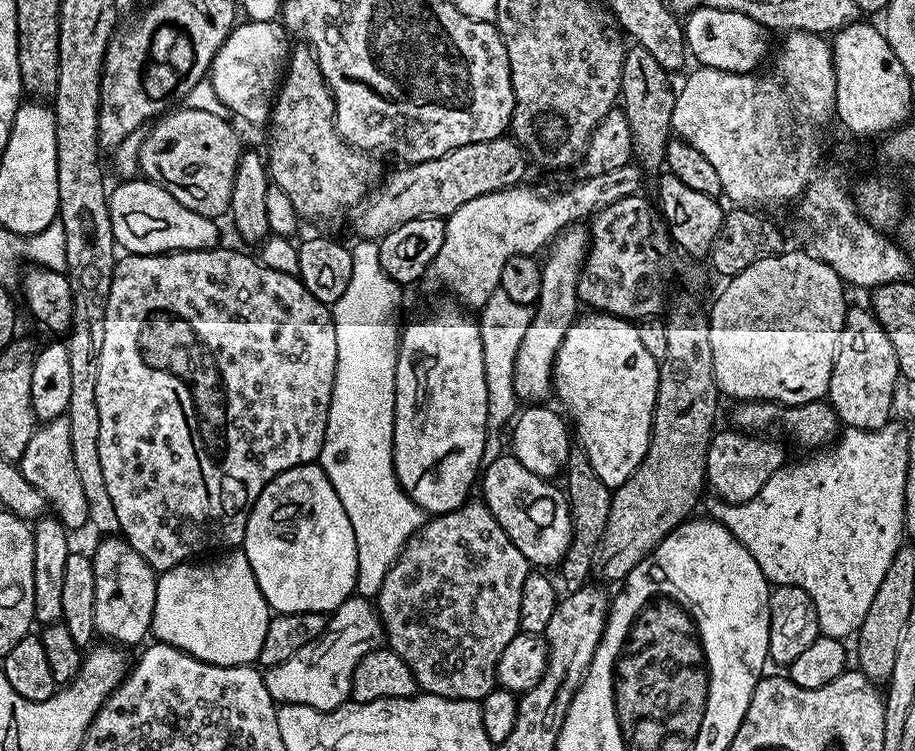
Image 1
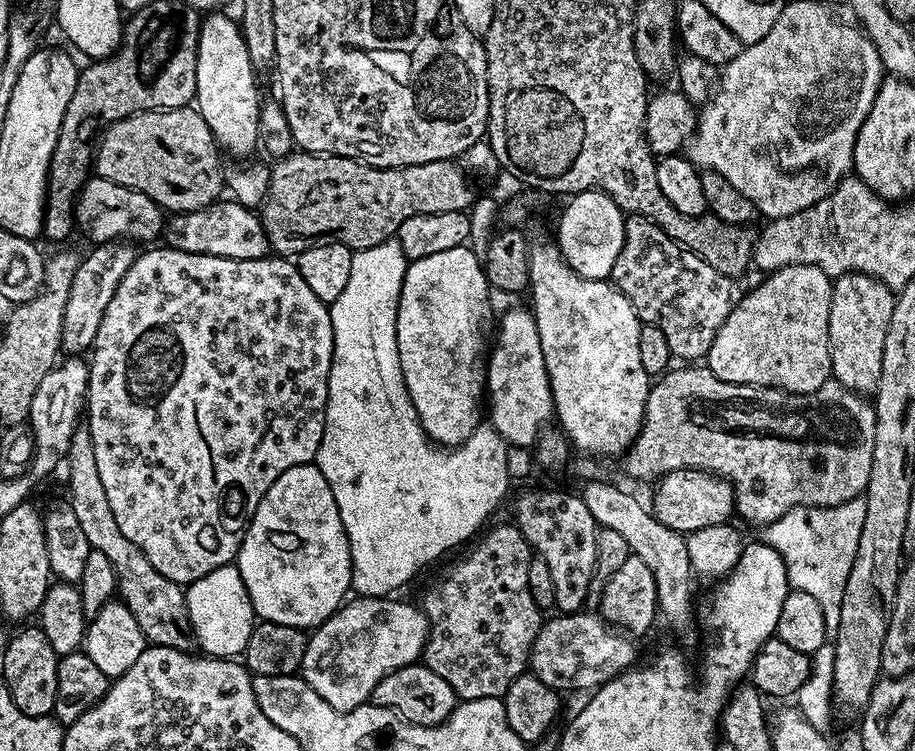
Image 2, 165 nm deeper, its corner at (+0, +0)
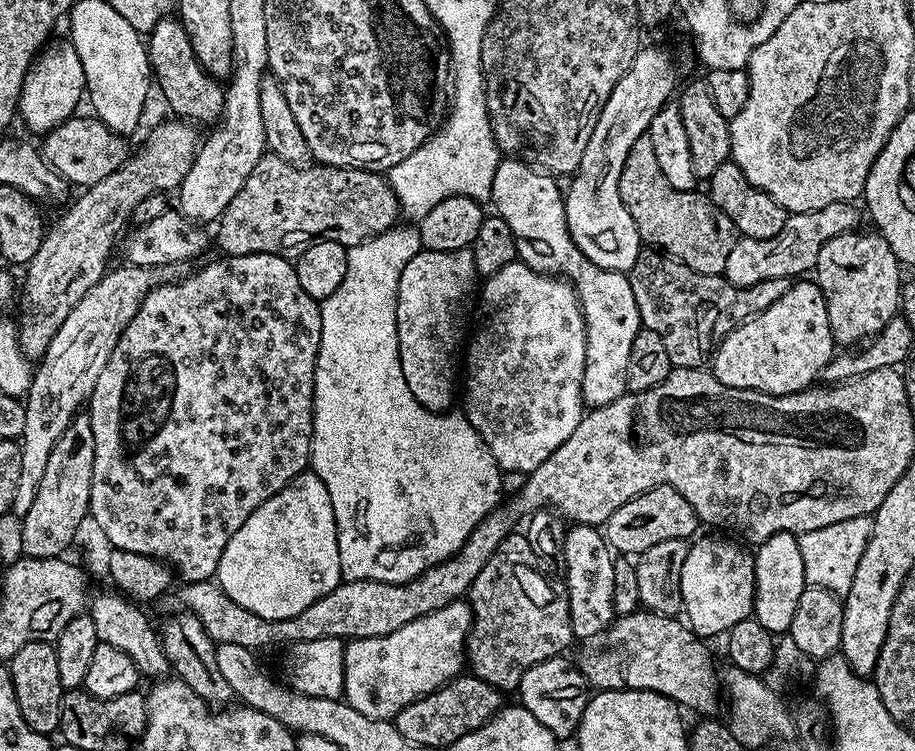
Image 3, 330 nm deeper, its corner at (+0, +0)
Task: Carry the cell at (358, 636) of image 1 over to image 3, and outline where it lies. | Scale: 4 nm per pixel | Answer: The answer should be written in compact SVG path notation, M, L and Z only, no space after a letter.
M458 599L428 616L406 622L394 634L347 641L343 699L358 714L366 714L366 718L395 721L407 704L438 690L461 671L471 628L472 609L463 599Z

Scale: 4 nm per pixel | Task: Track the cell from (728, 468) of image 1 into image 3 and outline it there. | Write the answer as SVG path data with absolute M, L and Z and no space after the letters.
M657 484L630 502L618 506L602 531L611 547L620 554L639 554L650 550L658 542L688 540L697 535L698 521L694 506L668 484Z

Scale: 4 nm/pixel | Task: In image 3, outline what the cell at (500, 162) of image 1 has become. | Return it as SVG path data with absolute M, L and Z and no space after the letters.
M265 154L250 170L250 178L242 182L242 190L234 194L234 202L226 206L220 215L216 240L225 257L245 256L251 252L274 254L285 258L301 256L314 242L329 240L345 246L360 244L370 236L376 236L397 223L401 215L400 203L392 185L381 173L370 172L367 168L329 168L315 166L308 168L291 164L282 158Z

